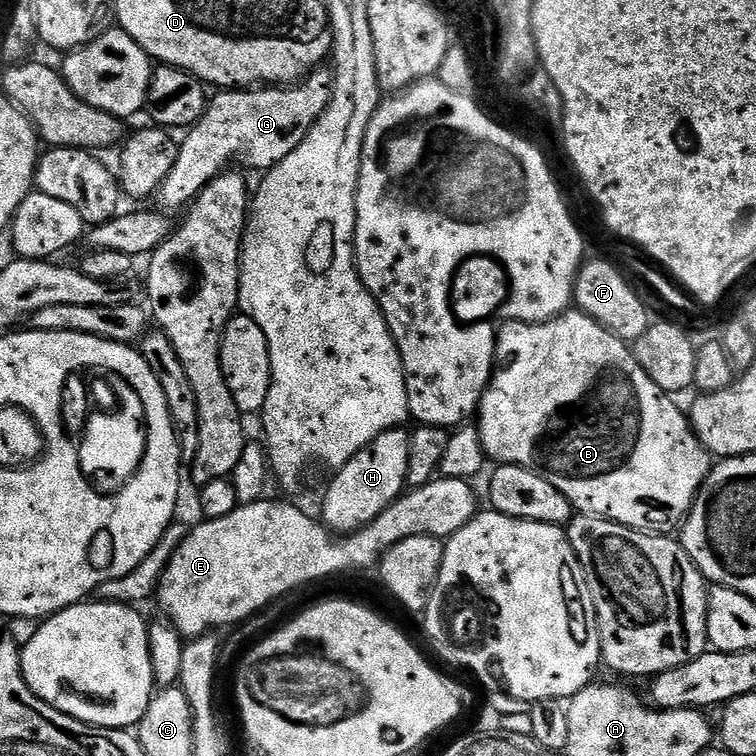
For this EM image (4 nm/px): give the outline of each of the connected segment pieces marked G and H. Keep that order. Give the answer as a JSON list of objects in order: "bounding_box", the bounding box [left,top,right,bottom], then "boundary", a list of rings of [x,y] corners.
[{"bounding_box":[158,70,332,214],"boundary":[[[324,70],[313,71],[295,86],[252,86],[247,90],[217,91],[202,119],[187,129],[188,137],[181,144],[179,141],[174,166],[158,189],[159,207],[168,214],[179,208],[187,209],[196,195],[231,165],[228,164],[231,160],[241,160],[259,170],[282,162],[282,158],[306,138],[332,97],[329,73],[327,76],[320,71]]]},{"bounding_box":[322,427,410,534],"boundary":[[[398,427],[378,434],[374,442],[370,442],[354,458],[350,458],[350,462],[346,462],[333,475],[336,477],[333,478],[332,485],[329,486],[328,493],[324,496],[324,516],[322,515],[323,523],[333,533],[351,534],[360,531],[370,522],[374,522],[374,518],[378,518],[378,514],[382,514],[382,510],[389,508],[405,491],[408,483],[406,470],[410,462],[410,435],[404,431],[403,427]]]}]

